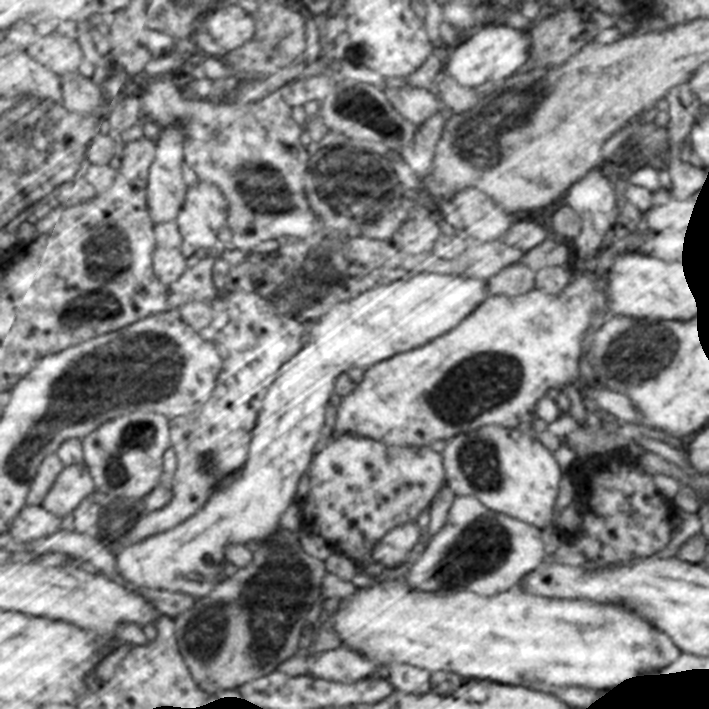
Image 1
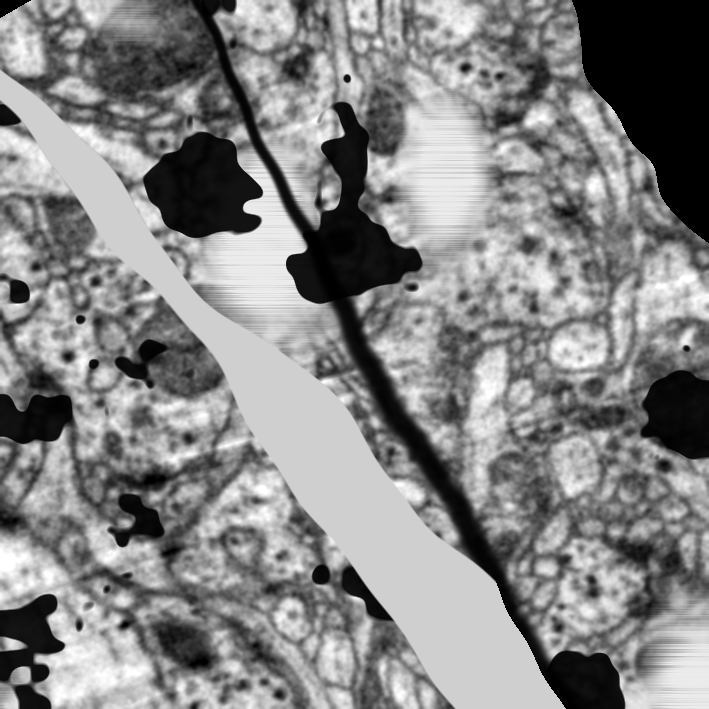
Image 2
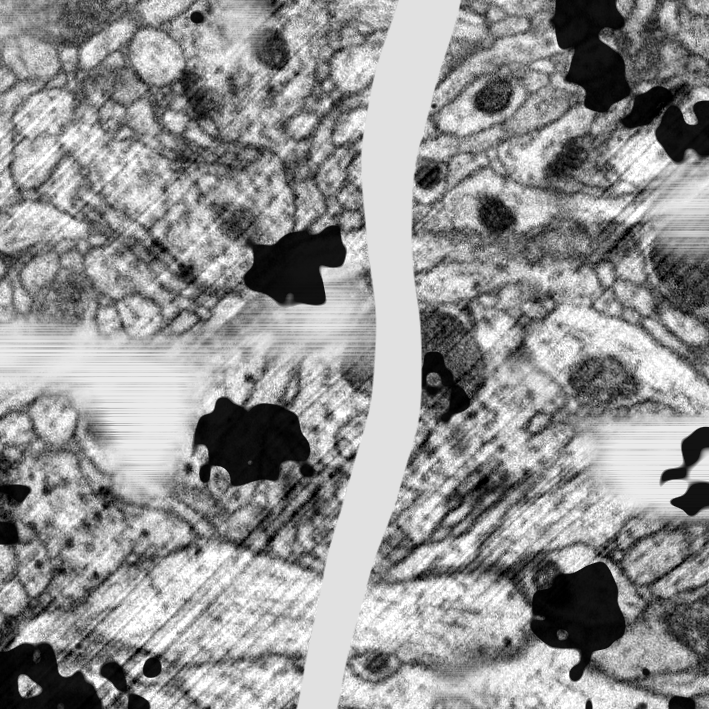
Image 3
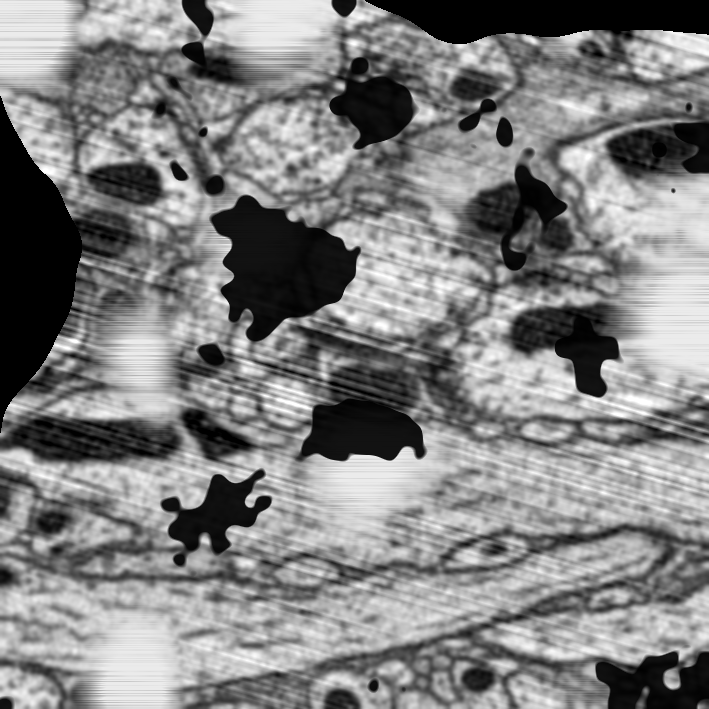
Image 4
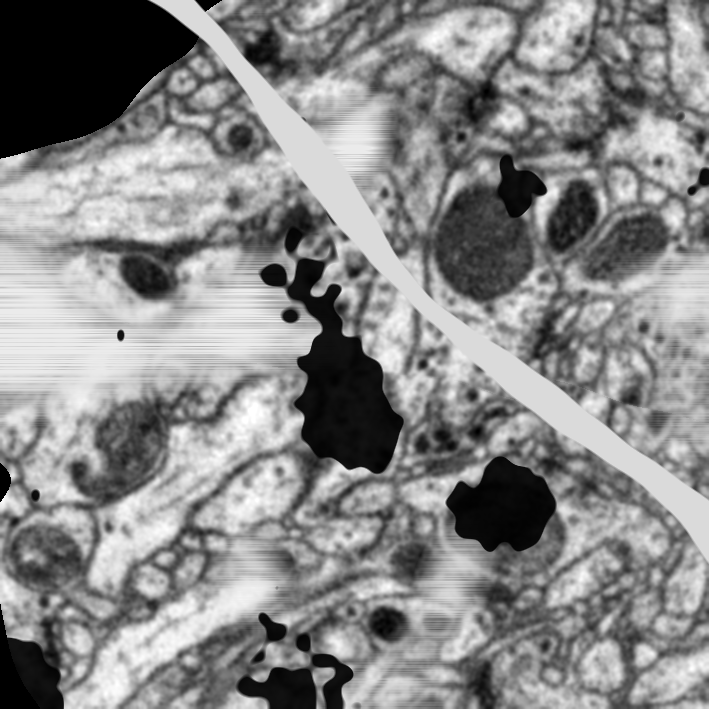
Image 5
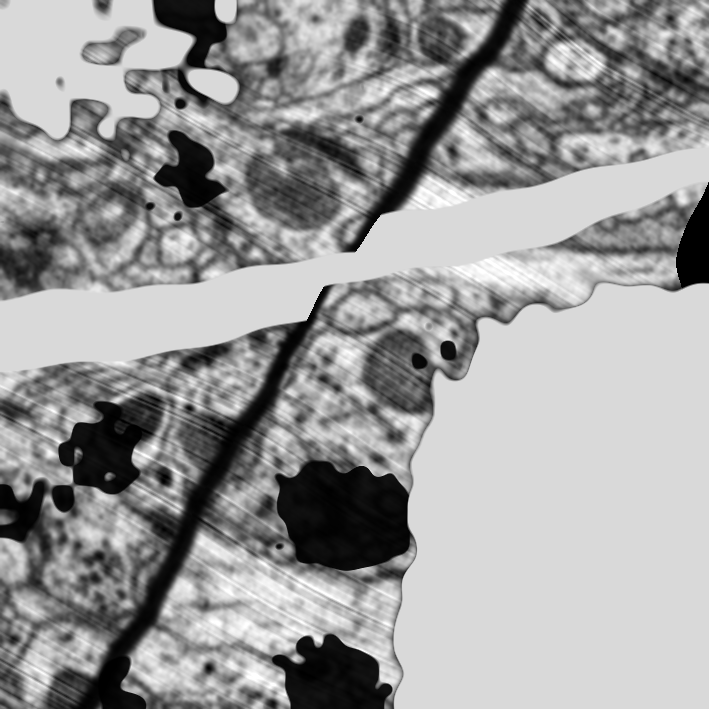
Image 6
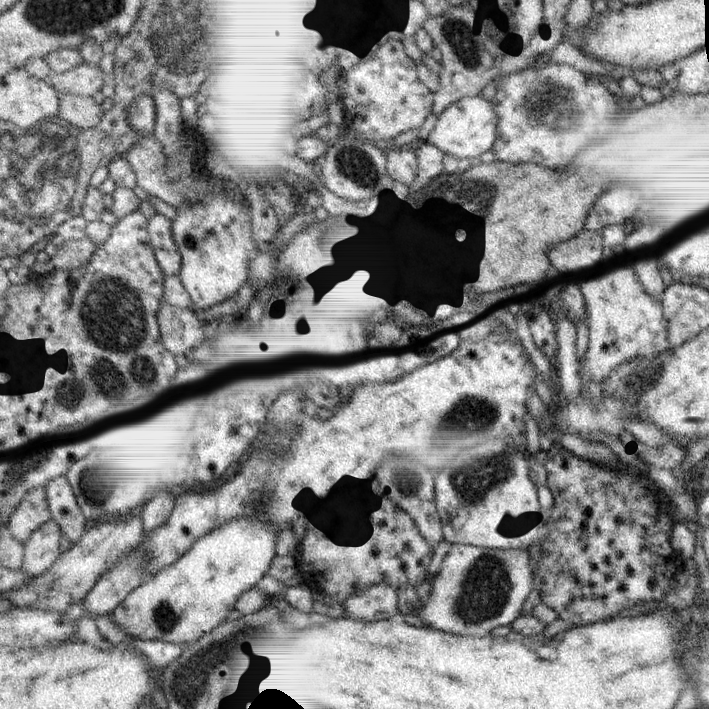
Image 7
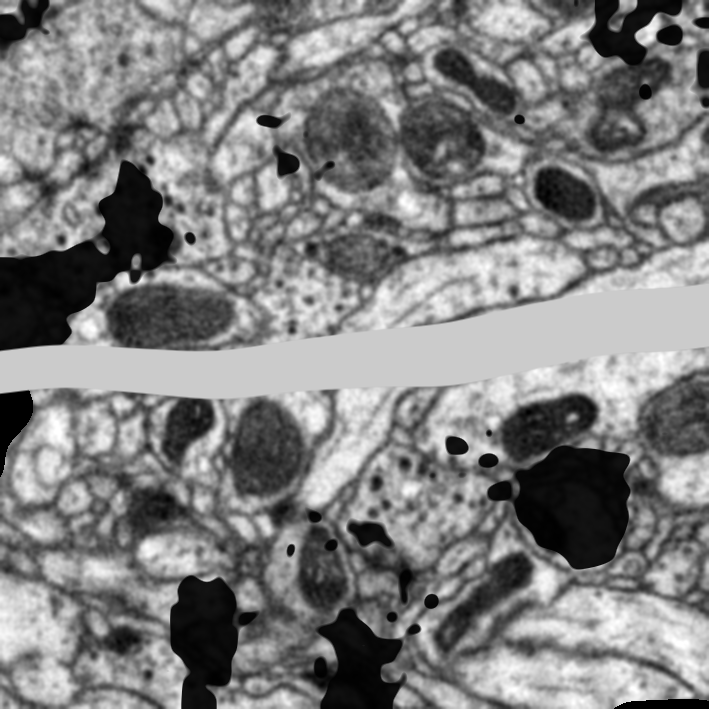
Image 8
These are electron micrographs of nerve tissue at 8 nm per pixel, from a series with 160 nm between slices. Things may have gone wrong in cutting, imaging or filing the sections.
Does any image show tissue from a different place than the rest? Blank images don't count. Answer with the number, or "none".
4

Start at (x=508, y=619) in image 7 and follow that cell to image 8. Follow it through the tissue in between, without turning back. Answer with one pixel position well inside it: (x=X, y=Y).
(x=515, y=579)

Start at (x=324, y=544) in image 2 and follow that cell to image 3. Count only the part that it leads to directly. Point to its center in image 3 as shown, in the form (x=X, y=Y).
(x=144, y=316)

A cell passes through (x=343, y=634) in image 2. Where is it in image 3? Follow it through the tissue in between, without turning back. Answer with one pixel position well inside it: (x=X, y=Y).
(x=55, y=419)

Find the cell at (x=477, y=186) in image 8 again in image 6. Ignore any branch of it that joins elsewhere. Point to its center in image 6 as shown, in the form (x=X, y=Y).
(x=402, y=294)

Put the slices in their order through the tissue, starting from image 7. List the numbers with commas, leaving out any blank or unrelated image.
7, 1, 8, 5, 6, 3, 2

